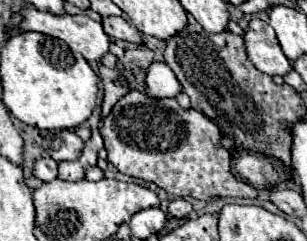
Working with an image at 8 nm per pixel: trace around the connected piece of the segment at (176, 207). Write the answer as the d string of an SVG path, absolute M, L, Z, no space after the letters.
M176 198L176 200L172 200L168 204L168 218L182 220L182 218L186 218L190 214L192 214L192 204L188 200L184 200L184 198Z

